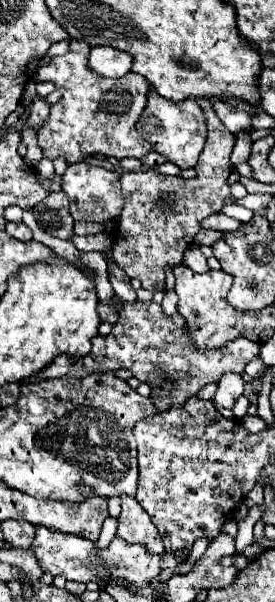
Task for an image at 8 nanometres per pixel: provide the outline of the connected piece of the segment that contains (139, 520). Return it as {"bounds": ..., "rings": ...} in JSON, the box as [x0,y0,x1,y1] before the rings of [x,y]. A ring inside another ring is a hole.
{"bounds":[118,495,164,553],"rings":[[[122,495],[122,513],[118,517],[118,537],[124,537],[126,541],[144,543],[150,553],[162,553],[164,543],[158,535],[158,529],[154,529],[154,523],[148,515],[144,515],[144,509],[138,505],[138,501],[130,495]]]}

